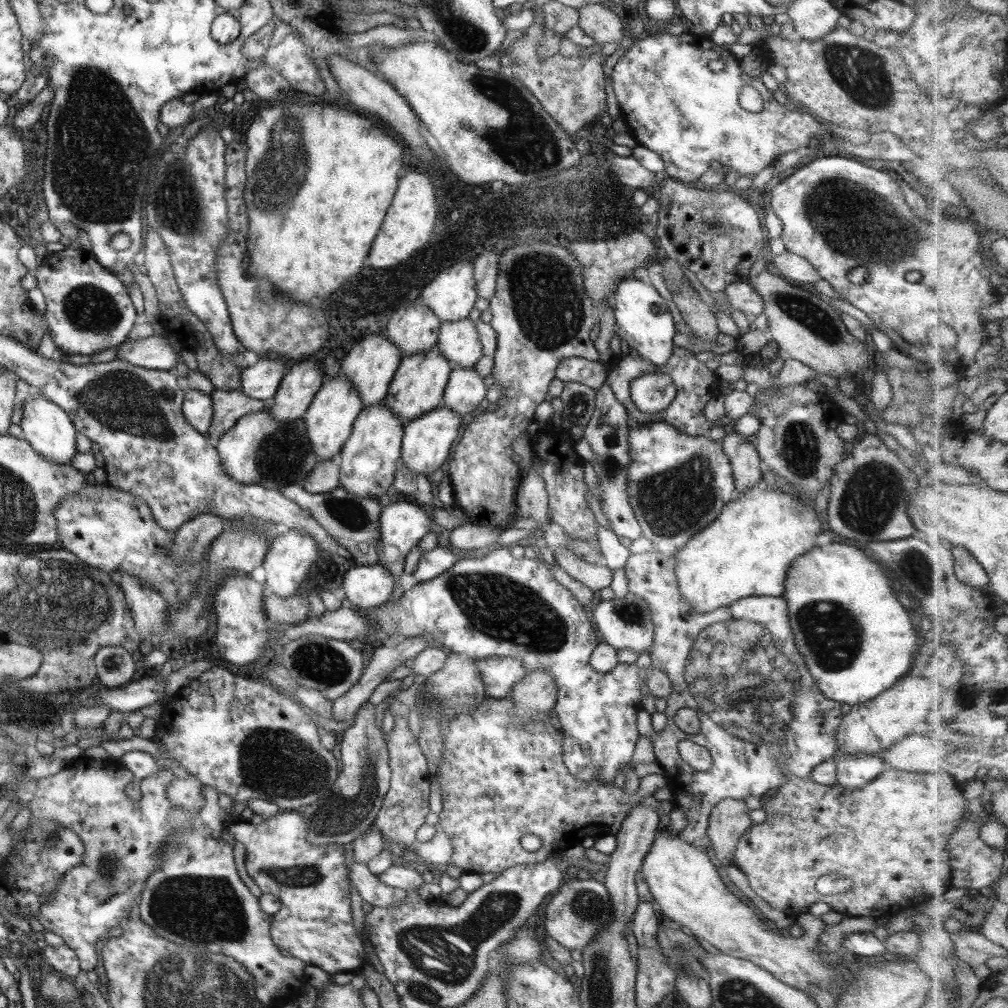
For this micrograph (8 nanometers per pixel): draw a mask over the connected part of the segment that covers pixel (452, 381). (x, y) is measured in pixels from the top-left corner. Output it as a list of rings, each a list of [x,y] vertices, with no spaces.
[[[455,367],[451,370],[445,389],[443,389],[442,406],[464,414],[477,414],[478,404],[485,397],[486,386],[483,378],[474,372],[474,369]]]

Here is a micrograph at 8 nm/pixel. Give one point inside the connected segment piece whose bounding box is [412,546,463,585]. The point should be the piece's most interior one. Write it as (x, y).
(437, 560)

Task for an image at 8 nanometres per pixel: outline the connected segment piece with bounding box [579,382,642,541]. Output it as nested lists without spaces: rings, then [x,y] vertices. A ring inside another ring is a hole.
[[[605,382],[594,390],[595,407],[593,414],[579,435],[588,442],[593,451],[592,468],[597,477],[597,490],[599,490],[599,506],[610,531],[619,538],[628,538],[630,541],[642,536],[641,529],[631,511],[629,499],[627,499],[627,479],[625,470],[631,464],[629,457],[629,441],[627,441],[627,413],[626,408],[615,399],[609,383]]]

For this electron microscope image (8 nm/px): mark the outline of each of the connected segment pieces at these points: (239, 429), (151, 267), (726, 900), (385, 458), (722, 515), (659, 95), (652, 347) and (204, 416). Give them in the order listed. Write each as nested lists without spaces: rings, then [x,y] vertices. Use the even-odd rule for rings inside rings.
[[[269,406],[245,414],[223,433],[214,444],[219,454],[219,464],[235,482],[256,484],[266,489],[279,490],[289,483],[302,484],[317,465],[317,456],[311,450],[302,416],[289,425],[281,426],[273,420]]]
[[[149,230],[147,236],[143,238],[142,250],[144,251],[144,263],[147,270],[147,278],[149,278],[158,299],[158,308],[160,312],[160,323],[164,327],[164,335],[170,338],[178,347],[184,347],[193,352],[193,356],[197,361],[197,370],[203,374],[205,378],[211,381],[211,384],[217,390],[240,390],[241,386],[241,372],[247,368],[246,362],[243,359],[242,353],[235,353],[235,355],[221,355],[217,347],[212,341],[211,335],[207,332],[205,325],[201,322],[195,314],[191,314],[185,306],[173,272],[171,270],[171,260],[169,260],[169,250],[163,240],[155,232]]]
[[[662,830],[655,832],[655,839],[649,852],[643,856],[640,870],[662,918],[683,926],[686,932],[705,940],[723,954],[752,962],[787,986],[803,991],[811,984],[819,984],[831,994],[838,989],[838,986],[829,984],[837,984],[841,976],[825,964],[815,947],[825,927],[819,917],[806,915],[801,918],[803,935],[797,938],[779,934],[761,920],[752,907],[739,901],[725,887],[704,851],[685,845]]]
[[[384,402],[363,407],[353,421],[352,430],[347,440],[341,446],[337,457],[339,460],[339,482],[349,494],[359,498],[379,498],[390,492],[393,476],[401,464],[401,437],[404,424],[397,420],[397,416],[386,408]]]
[[[759,480],[753,488],[735,495],[720,510],[717,518],[687,540],[685,546],[672,555],[676,590],[692,610],[705,614],[715,608],[731,605],[739,598],[773,596],[783,593],[784,579],[792,560],[815,547],[815,536],[821,523],[809,499],[801,499],[784,488],[773,490],[769,484]]]
[[[659,32],[642,36],[614,64],[611,70],[611,87],[619,104],[620,118],[628,126],[628,133],[635,143],[661,157],[661,176],[687,184],[697,184],[699,176],[710,169],[711,161],[719,163],[728,171],[733,170],[737,178],[752,178],[763,168],[773,166],[787,152],[799,148],[821,148],[831,135],[804,108],[789,111],[777,104],[760,78],[749,78],[747,74],[743,74],[739,68],[739,59],[733,53],[722,45],[713,44],[702,34],[685,32],[675,36]],[[709,60],[721,60],[725,67],[719,72],[710,70]],[[743,86],[753,87],[761,95],[761,112],[751,113],[739,107],[738,95]]]
[[[635,276],[621,278],[612,293],[613,318],[615,330],[628,342],[628,346],[637,351],[654,366],[662,366],[671,356],[674,344],[671,338],[675,334],[675,325],[671,313],[667,310],[666,300],[652,286],[648,286]]]
[[[187,390],[183,395],[181,412],[189,426],[206,437],[213,414],[210,397],[201,394],[199,390]]]

